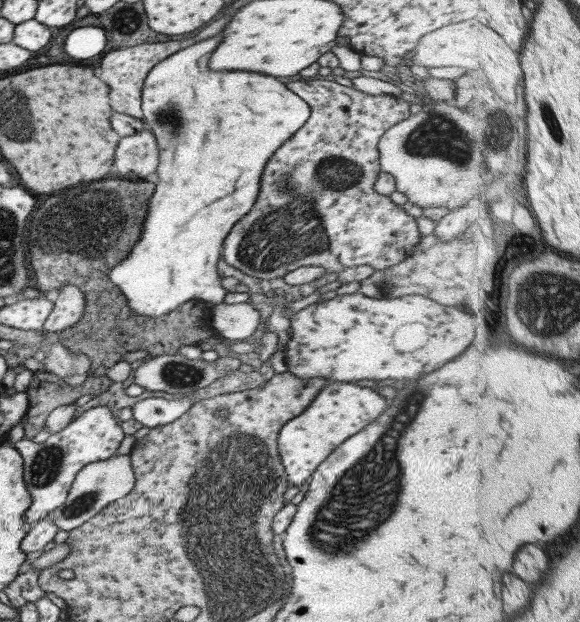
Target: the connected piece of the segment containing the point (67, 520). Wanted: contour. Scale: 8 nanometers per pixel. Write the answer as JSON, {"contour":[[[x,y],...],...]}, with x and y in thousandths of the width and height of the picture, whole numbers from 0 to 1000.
{"contour":[[[200,730],[186,740],[166,741],[148,746],[138,759],[133,760],[129,772],[117,789],[114,807],[95,817],[86,831],[102,852],[122,854],[166,830],[186,810],[217,797],[233,781],[233,764],[226,748],[222,730]]]}

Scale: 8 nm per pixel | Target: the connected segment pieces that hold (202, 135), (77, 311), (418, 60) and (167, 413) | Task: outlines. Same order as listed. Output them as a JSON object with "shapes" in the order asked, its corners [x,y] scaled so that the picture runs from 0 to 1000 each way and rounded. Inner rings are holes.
{"shapes":[[[[379,58],[359,61],[352,68],[328,72],[328,77],[310,80],[307,87],[278,96],[255,116],[247,135],[243,151],[243,175],[247,177],[248,195],[252,204],[269,219],[272,235],[272,268],[269,268],[269,280],[272,280],[272,294],[267,297],[266,312],[259,317],[259,328],[255,328],[255,347],[245,367],[245,379],[238,386],[238,392],[228,399],[228,405],[217,410],[217,416],[207,420],[200,431],[195,431],[186,442],[186,447],[209,466],[216,476],[221,492],[241,505],[241,508],[283,508],[297,498],[303,498],[310,489],[324,486],[328,481],[360,482],[369,490],[384,486],[388,473],[393,469],[383,461],[379,447],[376,421],[383,416],[383,392],[386,383],[393,379],[393,373],[400,370],[403,360],[419,347],[424,347],[438,325],[445,322],[448,312],[448,286],[455,280],[455,270],[462,264],[462,257],[469,254],[469,248],[484,238],[516,206],[524,203],[524,198],[534,190],[533,167],[517,158],[503,145],[497,145],[486,132],[479,132],[476,125],[466,122],[452,122],[452,119],[438,119],[438,116],[362,116],[359,109],[359,96],[362,87],[369,84],[369,77],[376,74]]],[[[110,458],[102,465],[100,481],[76,516],[74,531],[105,534],[133,521],[147,497],[147,473],[131,458]]],[[[807,31],[734,53],[714,76],[710,96],[714,96],[714,103],[738,111],[784,106],[795,117],[838,113],[845,119],[845,125],[855,129],[855,135],[903,138],[903,109],[897,103],[897,87],[879,71],[872,71],[872,64],[855,48],[841,45],[834,39],[834,31]],[[824,35],[831,35],[831,39],[824,39]],[[824,45],[831,45],[831,55],[821,55]],[[834,45],[841,48],[838,55],[834,55]]],[[[317,635],[309,643],[284,643],[255,637],[248,643],[234,646],[228,654],[231,675],[243,678],[247,685],[266,688],[276,683],[293,682],[310,669],[324,664],[324,659],[336,650],[328,635]]]]}

